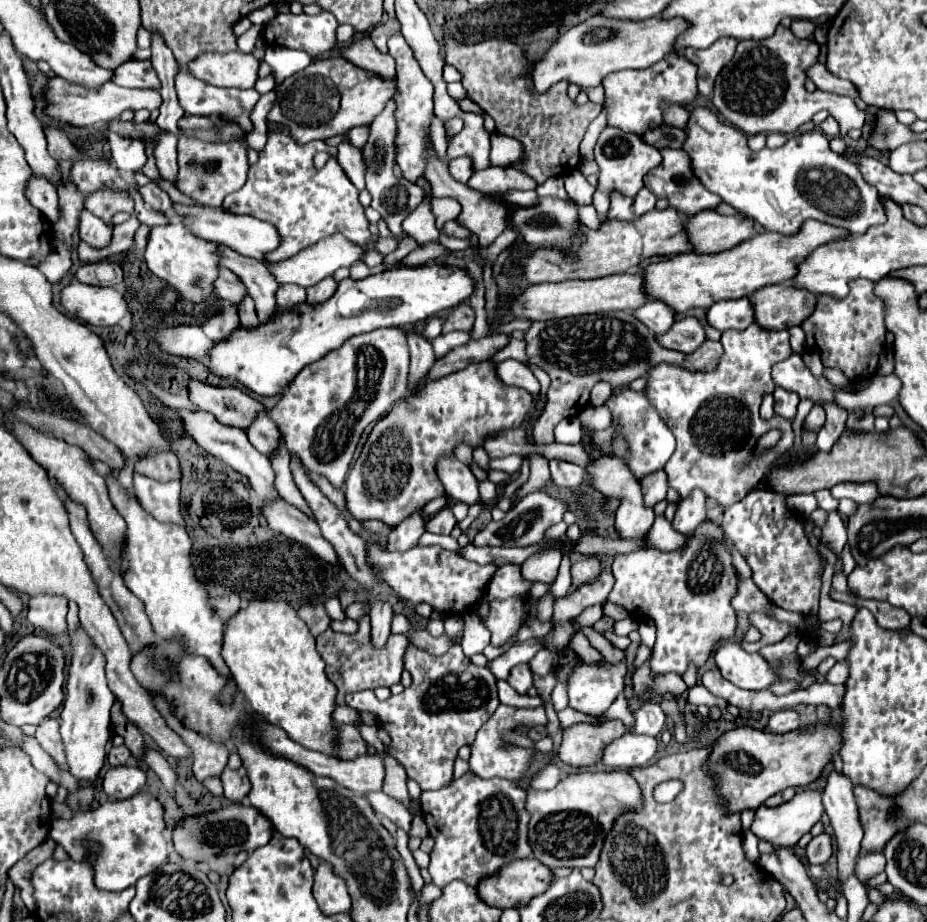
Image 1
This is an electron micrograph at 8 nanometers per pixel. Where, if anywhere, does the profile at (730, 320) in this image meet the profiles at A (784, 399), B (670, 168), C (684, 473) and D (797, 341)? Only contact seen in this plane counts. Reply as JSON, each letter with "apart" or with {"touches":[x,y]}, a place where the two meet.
{"A":"apart","B":"apart","C":{"touches":[738,329]},"D":"apart"}

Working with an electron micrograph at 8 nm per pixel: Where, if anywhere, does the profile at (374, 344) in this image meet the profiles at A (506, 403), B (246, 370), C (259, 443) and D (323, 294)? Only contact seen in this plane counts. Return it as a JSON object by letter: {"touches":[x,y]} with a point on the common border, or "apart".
{"A":{"touches":[390,409]},"B":{"touches":[340,347]},"C":{"touches":[275,425]},"D":"apart"}

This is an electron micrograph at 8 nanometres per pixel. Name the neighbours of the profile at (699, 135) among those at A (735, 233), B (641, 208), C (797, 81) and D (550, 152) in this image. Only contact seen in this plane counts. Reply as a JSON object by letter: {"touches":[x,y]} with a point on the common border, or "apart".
{"A":{"touches":[748,216]},"B":"apart","C":{"touches":[730,123]},"D":"apart"}

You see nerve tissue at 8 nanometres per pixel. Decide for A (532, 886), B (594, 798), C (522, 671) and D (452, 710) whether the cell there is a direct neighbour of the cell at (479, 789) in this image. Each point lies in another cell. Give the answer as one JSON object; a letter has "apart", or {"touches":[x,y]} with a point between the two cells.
{"A":{"touches":[501,866]},"B":{"touches":[527,824]},"C":"apart","D":{"touches":[439,788]}}

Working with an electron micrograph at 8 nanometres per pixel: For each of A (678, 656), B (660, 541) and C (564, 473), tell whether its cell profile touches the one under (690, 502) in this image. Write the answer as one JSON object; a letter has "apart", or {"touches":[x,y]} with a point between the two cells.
{"A":{"touches":[697,526]},"B":{"touches":[677,530]},"C":"apart"}

